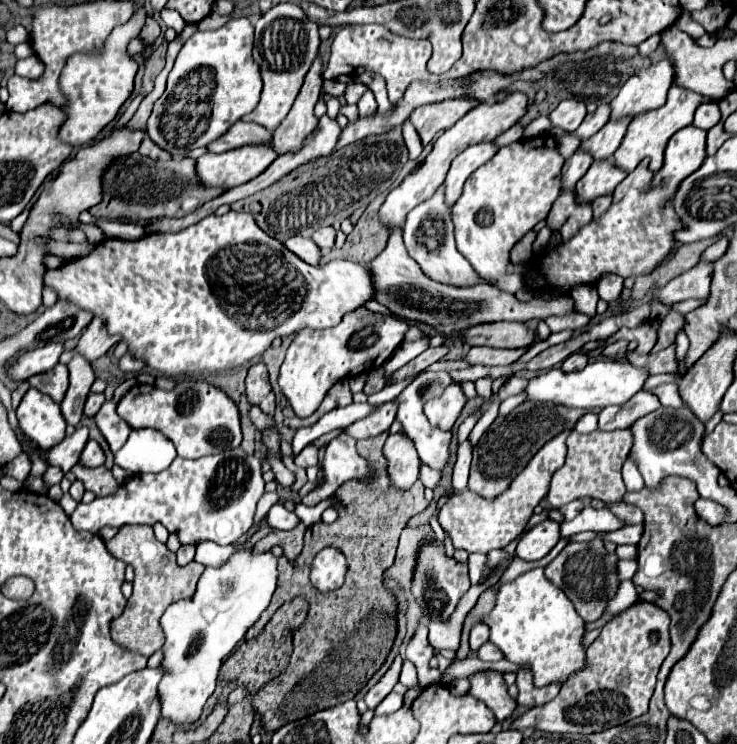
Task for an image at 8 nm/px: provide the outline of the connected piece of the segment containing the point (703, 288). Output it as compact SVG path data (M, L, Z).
M699 262L691 270L683 272L679 278L671 280L665 288L655 290L653 298L665 306L673 306L673 304L689 300L689 298L707 298L709 286L711 286L711 276L713 276L713 264Z

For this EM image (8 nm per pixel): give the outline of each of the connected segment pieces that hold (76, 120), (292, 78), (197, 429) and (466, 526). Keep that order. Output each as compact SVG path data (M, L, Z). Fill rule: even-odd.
M141 8L133 14L133 18L127 24L117 26L111 32L111 36L105 42L105 48L99 54L89 54L89 56L73 54L67 60L67 66L63 68L63 74L59 78L59 86L69 102L63 108L67 114L67 122L59 132L61 142L79 148L97 138L97 134L117 116L119 108L133 92L133 78L137 74L137 64L127 54L127 44L131 42L131 38L139 34L143 24L145 24L145 10Z
M277 4L257 20L253 58L261 68L263 92L257 108L243 118L245 122L261 124L267 130L275 130L281 124L299 94L307 70L319 54L319 44L317 24L311 22L297 4Z
M179 380L169 392L149 384L135 384L119 400L117 414L131 428L155 428L163 432L175 444L175 450L181 458L195 460L201 456L219 454L227 448L237 448L243 438L237 404L221 388L203 380ZM207 408L211 408L209 414Z
M559 434L559 438L553 438L547 442L531 460L529 464L515 476L511 486L499 494L493 500L485 500L483 496L471 492L471 490L461 490L455 492L439 510L439 524L441 528L449 534L453 548L455 550L467 550L471 552L491 552L497 548L505 548L511 540L521 536L527 520L533 516L533 508L547 496L549 492L549 482L559 466L565 462L567 446L565 438L567 434Z

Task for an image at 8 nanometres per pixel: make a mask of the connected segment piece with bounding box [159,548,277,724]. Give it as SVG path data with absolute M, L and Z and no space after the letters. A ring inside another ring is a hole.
M243 548L237 550L223 566L205 568L197 584L197 592L191 598L179 600L165 610L161 618L161 628L165 632L165 644L163 644L165 658L161 666L165 668L165 676L159 684L163 718L173 720L175 724L185 724L185 722L193 724L201 716L207 698L215 690L215 680L223 660L233 652L233 648L245 638L247 630L267 610L271 596L275 592L275 582L277 582L277 558L271 552L253 554L253 548Z

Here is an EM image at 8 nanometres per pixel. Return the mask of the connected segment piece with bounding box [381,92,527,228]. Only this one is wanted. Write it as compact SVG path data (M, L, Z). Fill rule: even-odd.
M509 92L505 100L495 102L495 104L477 104L473 110L469 110L461 120L457 120L455 126L447 128L435 142L431 154L425 158L425 162L411 172L401 186L397 186L385 200L385 204L381 206L381 218L383 222L389 224L389 228L395 226L403 226L405 216L423 200L427 200L445 180L447 170L453 162L453 158L457 154L461 154L467 146L475 144L475 142L491 142L495 140L499 134L503 134L505 130L509 130L513 124L517 124L517 120L527 112L527 94L525 92Z

